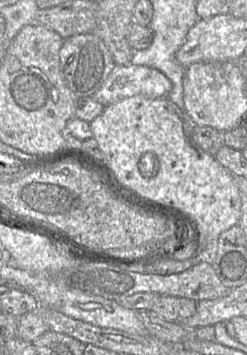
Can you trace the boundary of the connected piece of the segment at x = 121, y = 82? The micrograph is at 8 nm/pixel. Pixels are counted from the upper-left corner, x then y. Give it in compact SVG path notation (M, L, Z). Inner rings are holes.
M133 64L116 65L91 98L106 107L136 95L167 97L171 90L171 81L157 69Z

